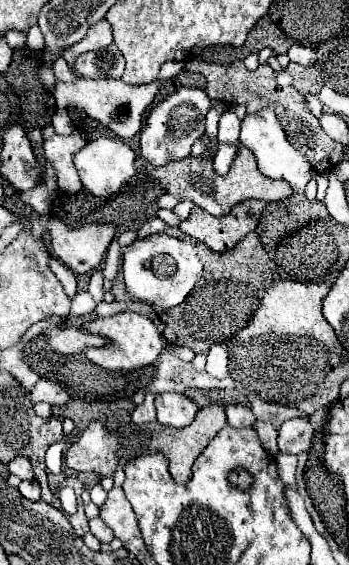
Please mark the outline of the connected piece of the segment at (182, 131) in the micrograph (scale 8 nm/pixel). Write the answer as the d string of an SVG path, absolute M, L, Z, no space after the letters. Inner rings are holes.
M180 87L176 93L168 95L164 101L152 107L146 117L146 125L140 133L142 159L158 167L158 165L166 165L170 161L188 157L194 141L198 141L204 135L204 119L210 107L212 107L212 101L206 95L206 91L188 89L188 87Z

